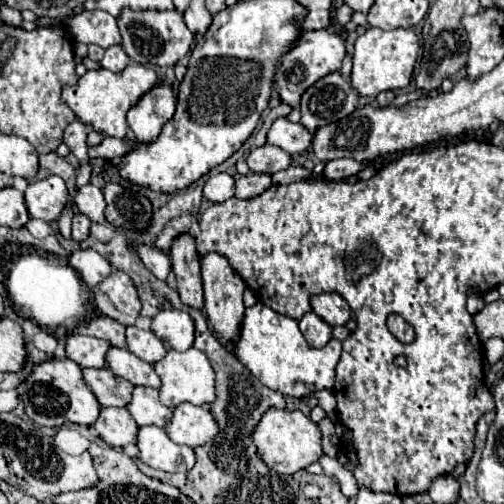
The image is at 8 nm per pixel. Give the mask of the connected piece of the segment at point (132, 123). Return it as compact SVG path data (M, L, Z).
M161 80L147 90L127 112L127 124L139 142L155 140L161 132L161 124L173 118L175 94L171 84Z

